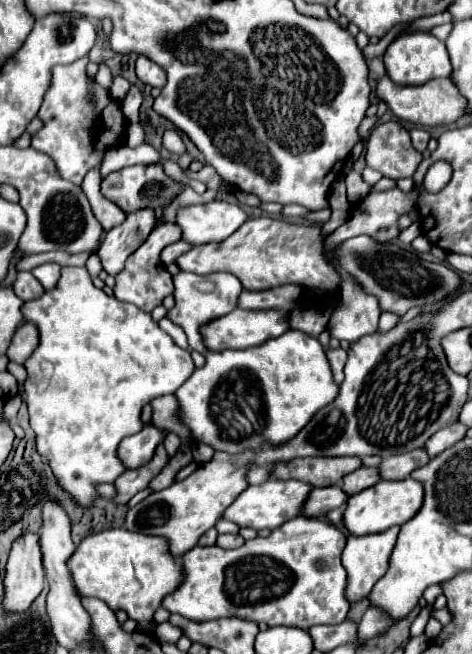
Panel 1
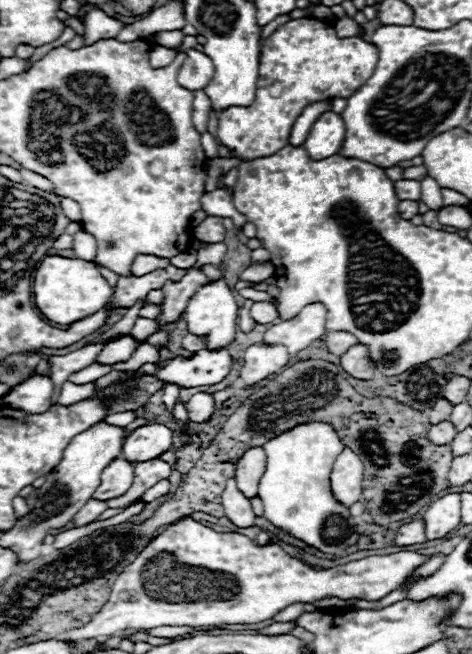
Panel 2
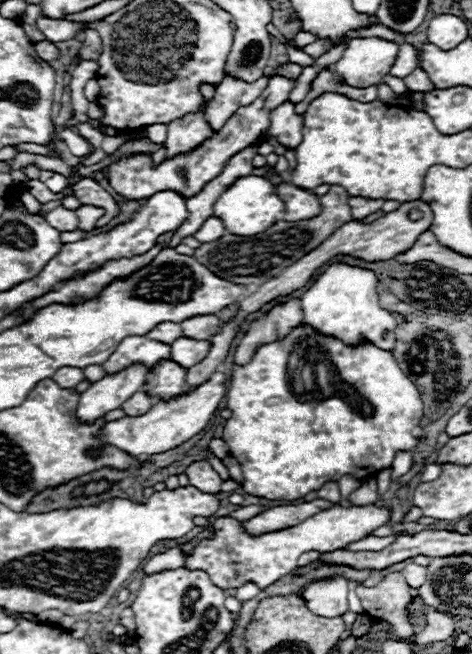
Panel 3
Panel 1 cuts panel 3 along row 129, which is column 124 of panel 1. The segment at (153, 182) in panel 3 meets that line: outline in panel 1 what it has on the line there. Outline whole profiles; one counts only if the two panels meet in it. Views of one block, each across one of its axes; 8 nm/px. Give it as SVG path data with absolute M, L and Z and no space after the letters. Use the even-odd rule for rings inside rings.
M140 210L140 212L128 214L124 224L108 230L98 250L98 258L104 270L110 276L116 276L118 272L122 272L128 256L132 256L136 248L142 246L142 242L148 238L154 226L156 226L156 216L150 214L150 210Z

